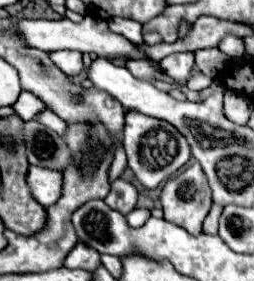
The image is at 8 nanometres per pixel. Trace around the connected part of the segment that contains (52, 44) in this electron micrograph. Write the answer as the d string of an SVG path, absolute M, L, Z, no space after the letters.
M85 16L79 24L63 18L63 20L21 20L17 24L19 34L25 38L27 46L35 46L43 52L53 52L53 50L79 50L79 52L95 52L101 58L115 58L115 56L131 56L135 60L145 58L135 44L131 44L127 38L111 32L107 28L107 22L101 18Z

